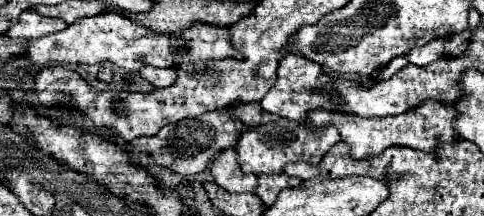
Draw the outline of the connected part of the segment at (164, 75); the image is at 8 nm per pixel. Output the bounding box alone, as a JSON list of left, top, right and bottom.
[139,66,175,88]

